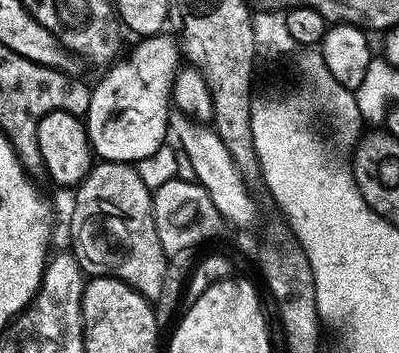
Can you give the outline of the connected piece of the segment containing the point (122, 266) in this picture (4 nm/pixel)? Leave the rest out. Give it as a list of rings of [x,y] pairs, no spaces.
[[[98,161],[91,166],[86,178],[77,184],[73,192],[75,195],[74,208],[70,211],[70,243],[74,246],[71,247],[72,254],[87,276],[103,275],[119,279],[136,289],[146,299],[153,301],[160,297],[160,289],[164,285],[168,256],[156,233],[151,188],[146,188],[138,170],[137,166],[113,161]]]

